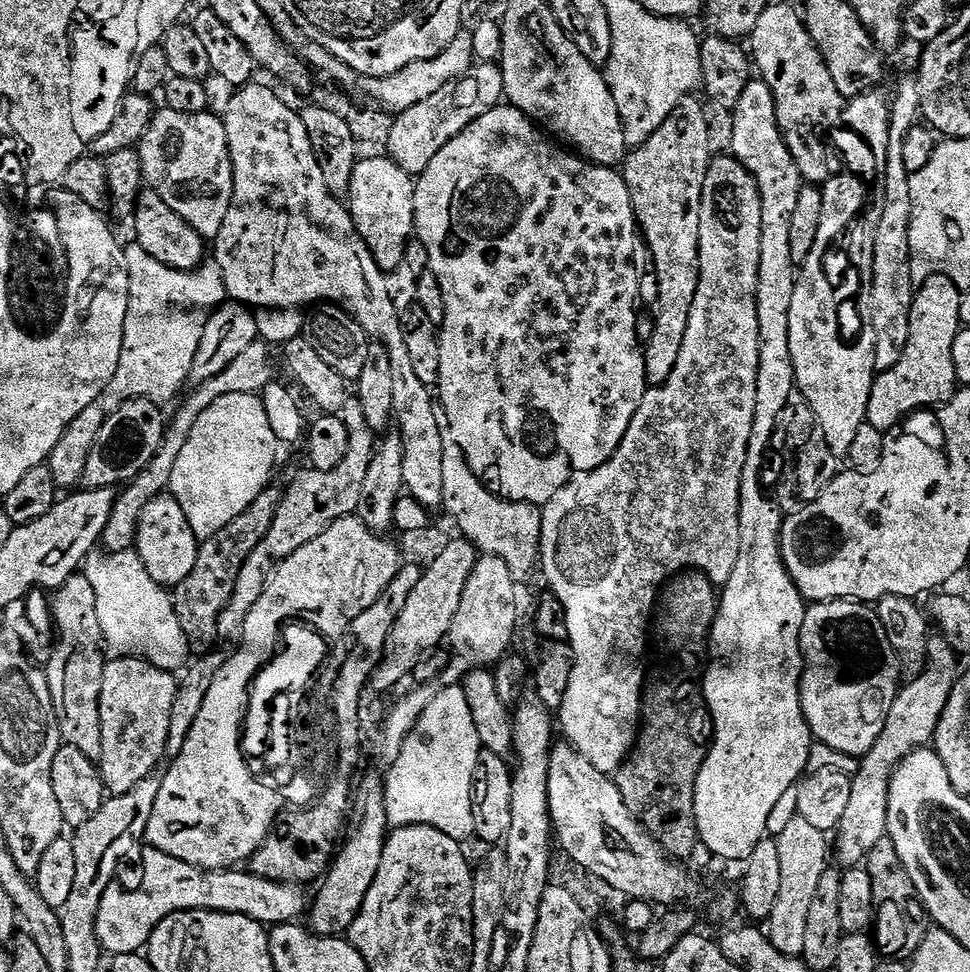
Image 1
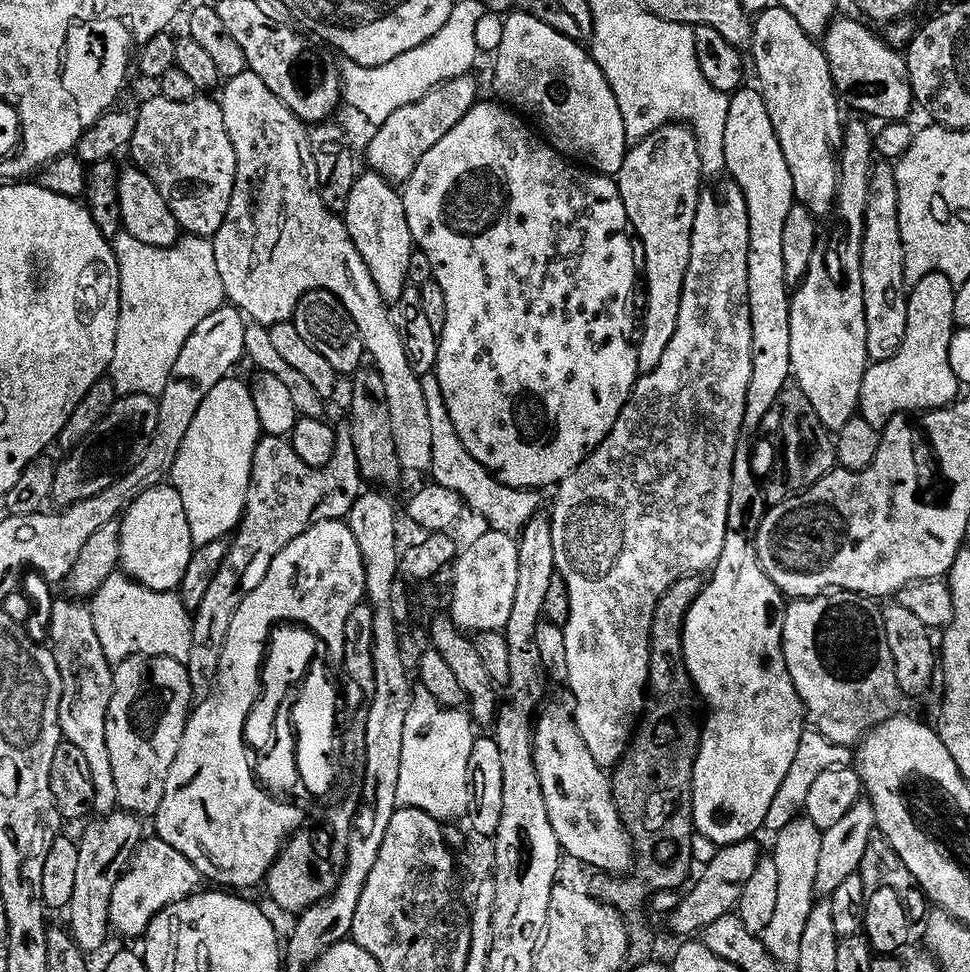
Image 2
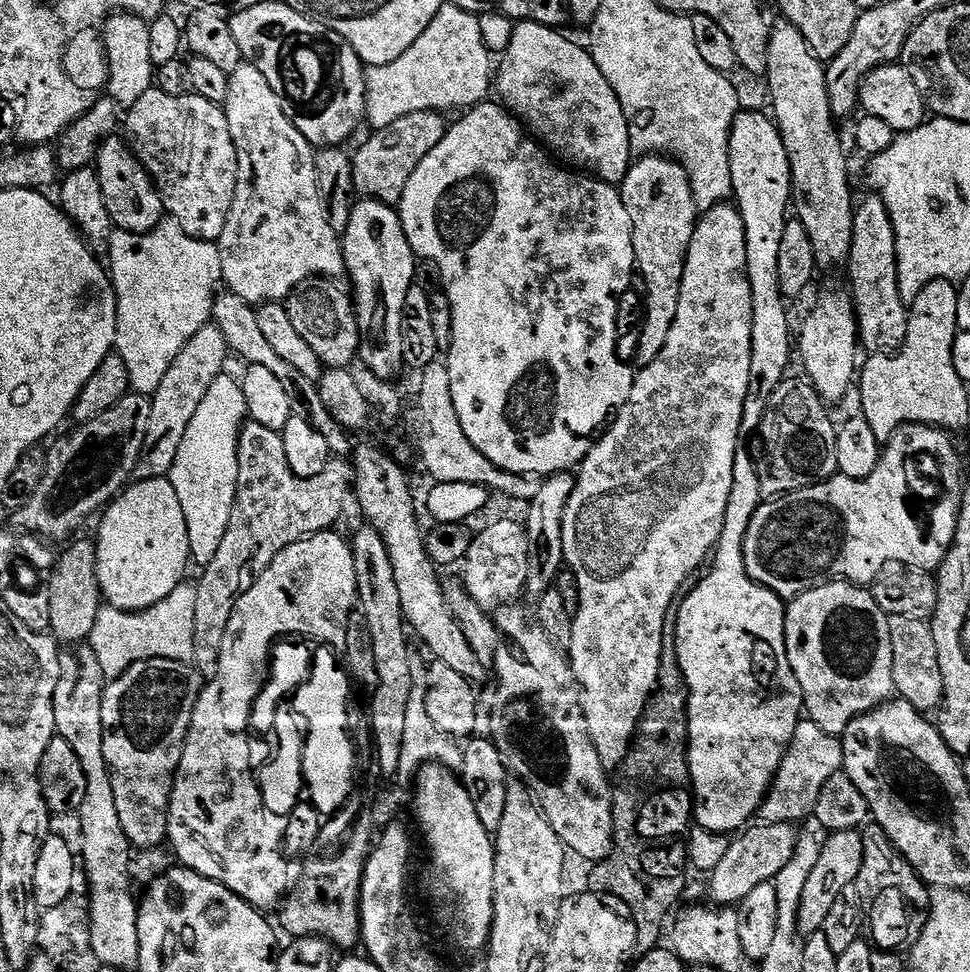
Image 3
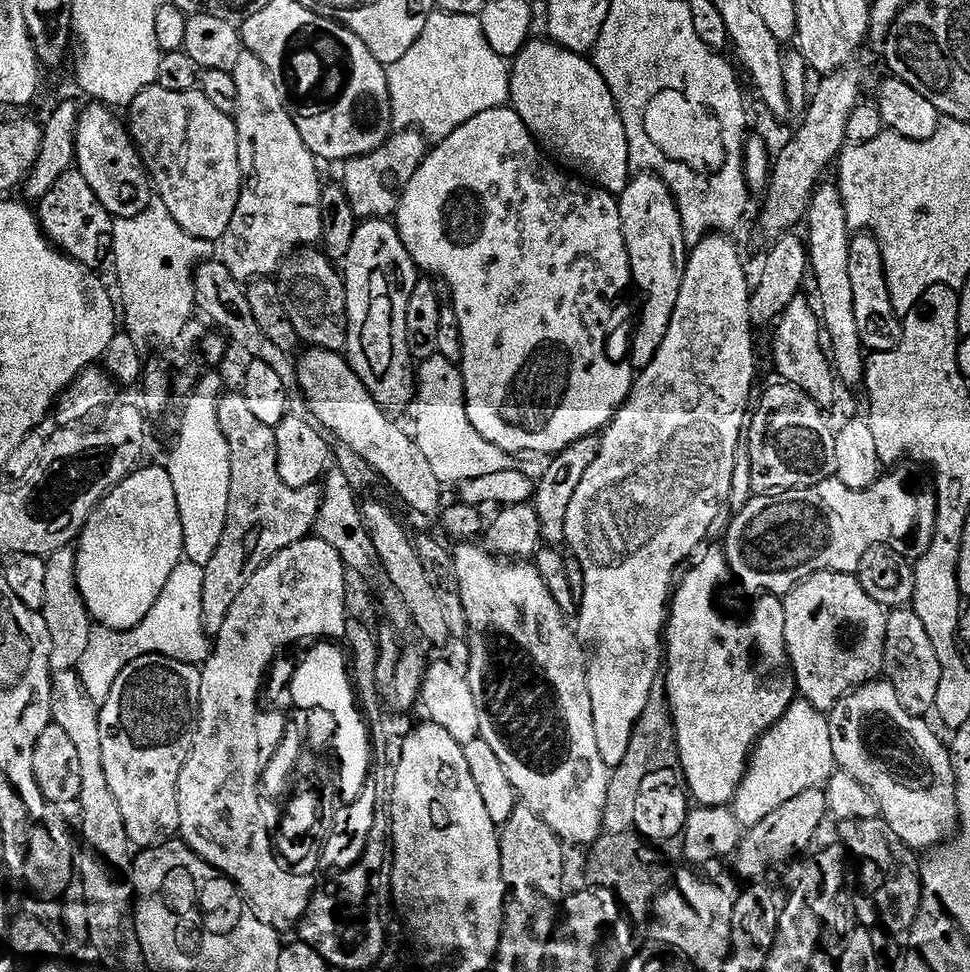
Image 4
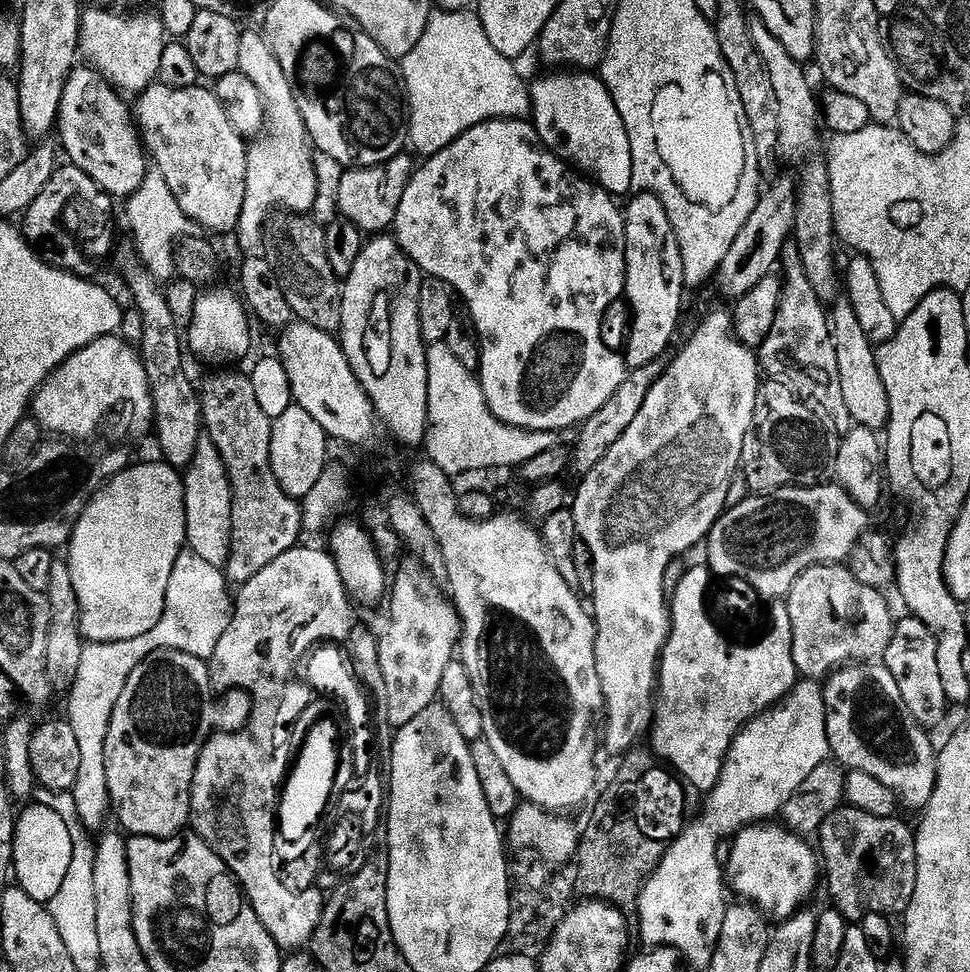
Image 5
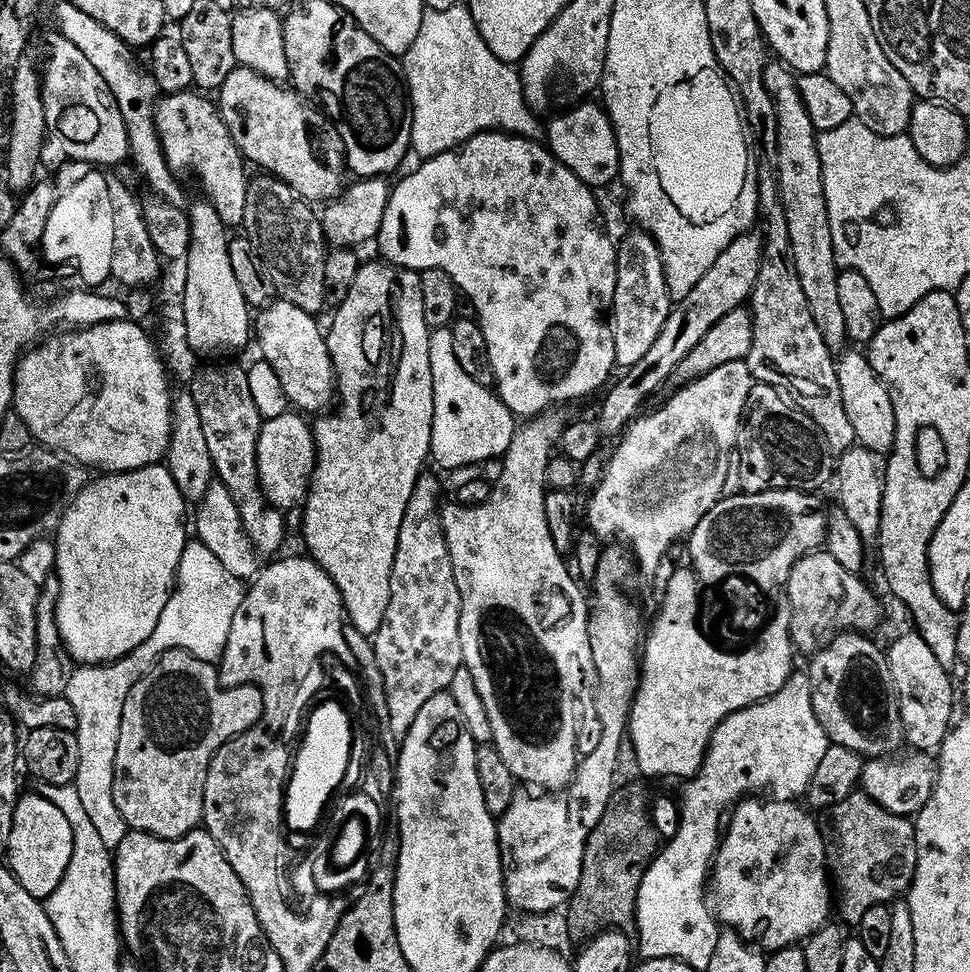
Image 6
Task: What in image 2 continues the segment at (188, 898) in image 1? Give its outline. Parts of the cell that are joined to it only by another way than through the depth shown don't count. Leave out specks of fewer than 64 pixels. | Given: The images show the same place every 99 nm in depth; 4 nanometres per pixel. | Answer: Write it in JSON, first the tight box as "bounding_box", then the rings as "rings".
{"bounding_box":[109,838,202,937],"rings":[[[159,838],[151,839],[140,841],[131,863],[114,886],[109,918],[111,927],[124,936],[143,937],[157,914],[174,902],[193,896],[202,884],[199,870],[174,846]]]}

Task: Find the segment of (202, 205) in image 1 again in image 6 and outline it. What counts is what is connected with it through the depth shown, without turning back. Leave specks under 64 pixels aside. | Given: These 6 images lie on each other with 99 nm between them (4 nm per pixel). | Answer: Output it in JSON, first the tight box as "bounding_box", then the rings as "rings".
{"bounding_box":[156,91,250,229],"rings":[[[191,91],[179,92],[177,96],[164,96],[159,101],[156,109],[156,129],[160,135],[164,157],[167,158],[173,172],[177,174],[189,172],[204,187],[205,194],[212,199],[209,200],[211,207],[216,209],[216,213],[220,215],[222,222],[227,224],[229,229],[239,229],[243,225],[244,215],[246,214],[248,185],[250,183],[250,177],[248,177],[247,172],[249,169],[246,167],[246,161],[240,151],[240,147],[232,141],[230,130],[220,117],[219,107],[213,101],[211,104],[208,101],[211,99],[205,98],[203,95],[192,95]]]}

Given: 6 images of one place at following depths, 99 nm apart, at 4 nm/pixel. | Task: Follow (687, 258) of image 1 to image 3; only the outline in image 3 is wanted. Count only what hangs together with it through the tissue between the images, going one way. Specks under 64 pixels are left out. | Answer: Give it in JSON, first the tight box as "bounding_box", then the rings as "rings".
{"bounding_box":[619,154,698,366],"rings":[[[663,154],[641,155],[628,169],[619,190],[632,223],[638,276],[644,279],[644,288],[648,291],[648,309],[644,312],[644,329],[640,332],[635,360],[637,365],[643,366],[658,358],[662,346],[666,346],[666,334],[670,334],[670,326],[674,326],[682,274],[698,223],[698,209],[684,165]]]}

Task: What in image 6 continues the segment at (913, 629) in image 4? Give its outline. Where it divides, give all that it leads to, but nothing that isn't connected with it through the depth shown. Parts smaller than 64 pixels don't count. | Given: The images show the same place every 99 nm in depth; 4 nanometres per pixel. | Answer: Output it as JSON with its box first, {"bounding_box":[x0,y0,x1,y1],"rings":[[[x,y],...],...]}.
{"bounding_box":[887,632,954,753],"rings":[[[917,632],[902,635],[887,651],[891,678],[896,684],[905,741],[921,753],[939,749],[950,733],[954,719],[954,686],[949,669],[942,666]]]}

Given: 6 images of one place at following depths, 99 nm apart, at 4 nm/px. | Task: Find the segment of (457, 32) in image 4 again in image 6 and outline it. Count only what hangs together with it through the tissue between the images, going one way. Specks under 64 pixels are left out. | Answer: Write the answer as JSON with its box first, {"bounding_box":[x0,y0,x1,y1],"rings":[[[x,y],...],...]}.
{"bounding_box":[402,7,530,158],"rings":[[[467,7],[437,12],[425,11],[422,30],[418,30],[418,38],[414,38],[414,46],[410,46],[402,63],[412,101],[411,151],[417,152],[420,158],[441,156],[442,153],[453,151],[484,132],[503,129],[504,120],[524,120],[530,116],[519,71],[513,65],[502,62],[490,50],[490,46],[486,46]]]}

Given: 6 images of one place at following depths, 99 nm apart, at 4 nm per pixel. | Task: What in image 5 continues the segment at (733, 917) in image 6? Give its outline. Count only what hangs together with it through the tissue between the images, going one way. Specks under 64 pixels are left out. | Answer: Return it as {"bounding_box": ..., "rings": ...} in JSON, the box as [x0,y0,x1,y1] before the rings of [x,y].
{"bounding_box":[726,822,822,922],"rings":[[[761,822],[735,833],[731,841],[732,857],[726,860],[726,876],[731,891],[733,888],[741,901],[756,905],[769,921],[783,922],[789,920],[811,894],[812,883],[819,876],[821,879],[822,864],[817,849],[813,845],[811,848],[803,835],[772,823],[776,822]]]}

